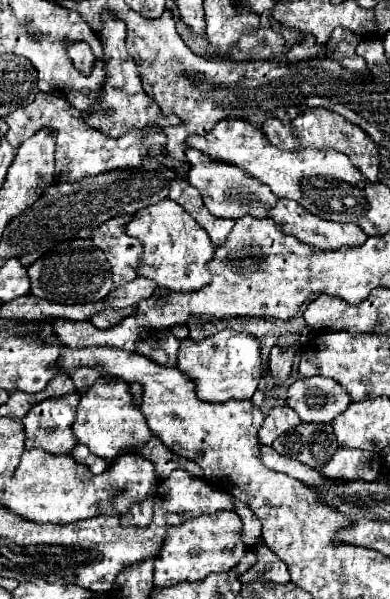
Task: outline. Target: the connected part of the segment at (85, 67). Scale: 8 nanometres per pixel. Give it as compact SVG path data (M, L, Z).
M74 43L68 47L68 55L74 63L74 67L82 73L82 75L90 75L94 69L94 55L92 49L88 47L88 43Z

